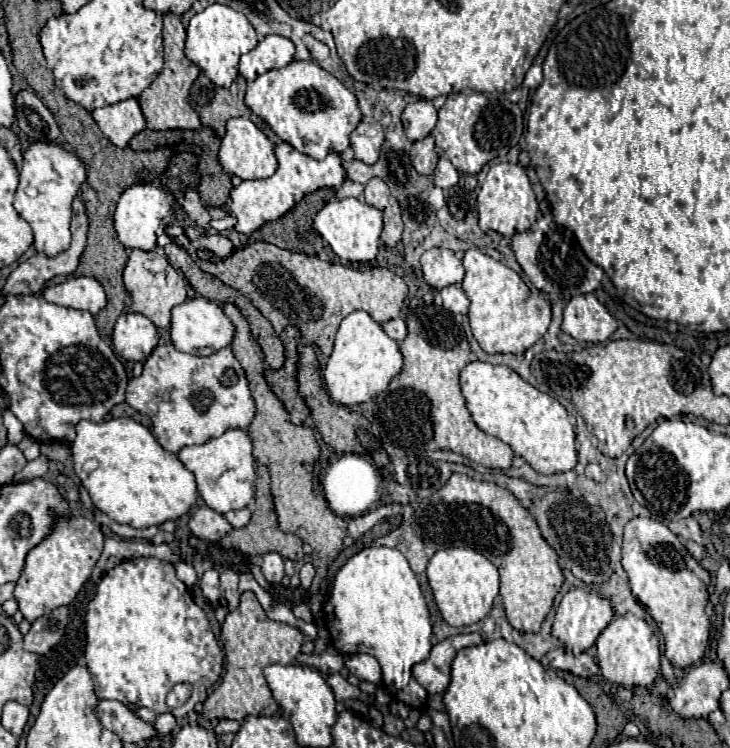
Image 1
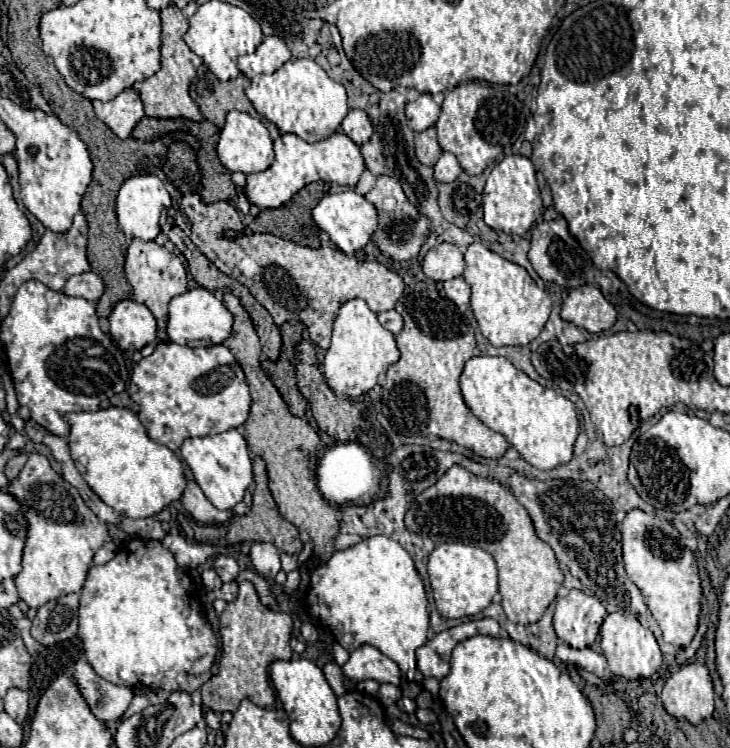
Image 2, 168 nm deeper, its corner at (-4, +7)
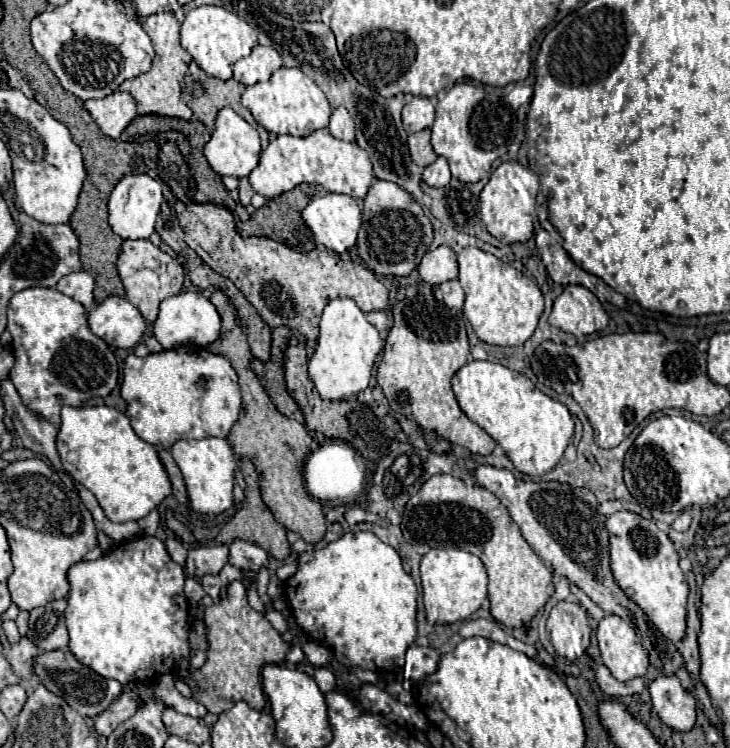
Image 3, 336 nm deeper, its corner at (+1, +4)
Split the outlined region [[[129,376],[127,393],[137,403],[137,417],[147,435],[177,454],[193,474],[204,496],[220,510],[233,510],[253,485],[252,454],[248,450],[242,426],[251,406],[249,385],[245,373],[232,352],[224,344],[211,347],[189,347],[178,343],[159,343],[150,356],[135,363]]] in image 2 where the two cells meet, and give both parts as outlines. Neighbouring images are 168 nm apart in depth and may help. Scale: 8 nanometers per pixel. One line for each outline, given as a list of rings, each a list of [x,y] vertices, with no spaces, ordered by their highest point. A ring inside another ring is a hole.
[[[171,341],[160,342],[150,356],[143,356],[133,367],[126,390],[132,401],[138,405],[137,417],[150,439],[168,447],[174,454],[179,454],[182,442],[188,438],[207,437],[229,429],[242,429],[248,418],[251,406],[249,385],[240,364],[224,344],[195,349]]]
[[[235,428],[208,435],[188,438],[182,442],[178,456],[193,474],[204,496],[220,510],[233,510],[244,498],[246,490],[253,485],[252,454],[248,450],[242,429]]]

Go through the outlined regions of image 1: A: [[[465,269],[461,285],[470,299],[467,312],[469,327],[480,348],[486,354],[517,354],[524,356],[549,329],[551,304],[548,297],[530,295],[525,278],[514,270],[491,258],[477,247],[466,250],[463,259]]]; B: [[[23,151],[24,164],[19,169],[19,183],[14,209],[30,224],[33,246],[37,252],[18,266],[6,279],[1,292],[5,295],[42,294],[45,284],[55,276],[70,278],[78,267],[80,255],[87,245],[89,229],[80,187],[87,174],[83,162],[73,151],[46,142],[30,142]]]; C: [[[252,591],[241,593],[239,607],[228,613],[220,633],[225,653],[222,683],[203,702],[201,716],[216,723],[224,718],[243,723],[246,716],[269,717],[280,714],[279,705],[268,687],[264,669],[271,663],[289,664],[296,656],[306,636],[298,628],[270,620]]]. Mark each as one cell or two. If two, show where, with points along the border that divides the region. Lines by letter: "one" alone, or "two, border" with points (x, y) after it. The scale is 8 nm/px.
A: one
B: two, border (79, 191), (71, 203), (70, 241), (66, 249), (53, 257), (37, 251)
C: one

